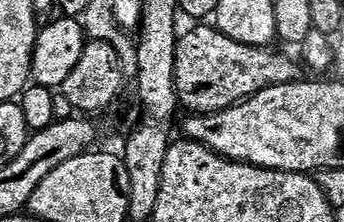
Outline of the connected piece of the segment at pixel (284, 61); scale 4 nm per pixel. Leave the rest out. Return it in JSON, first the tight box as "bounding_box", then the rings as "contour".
{"bounding_box":[175,24,300,114],"contour":[[[195,24],[191,27],[193,28],[188,34],[186,31],[180,37],[175,61],[175,91],[179,94],[179,104],[184,111],[187,110],[191,114],[216,114],[233,108],[270,86],[300,81],[300,63],[296,59],[295,63],[287,54],[278,54],[271,46],[246,46],[225,36],[211,24]]]}

